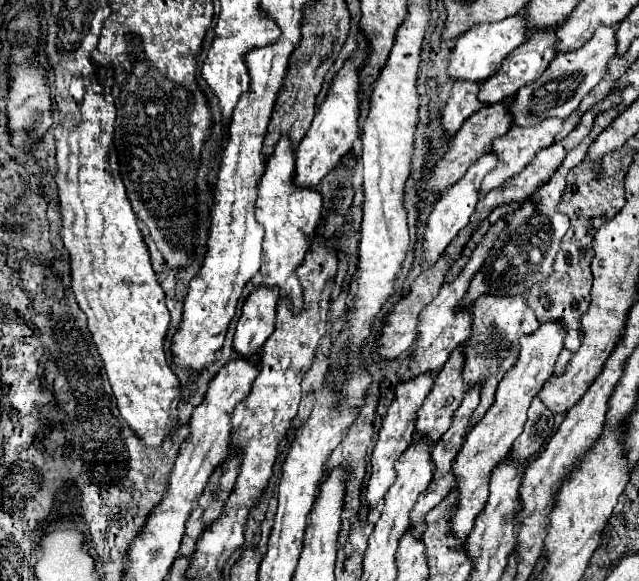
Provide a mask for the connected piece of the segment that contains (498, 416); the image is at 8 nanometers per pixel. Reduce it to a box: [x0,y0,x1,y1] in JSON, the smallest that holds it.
[448,322,566,544]

